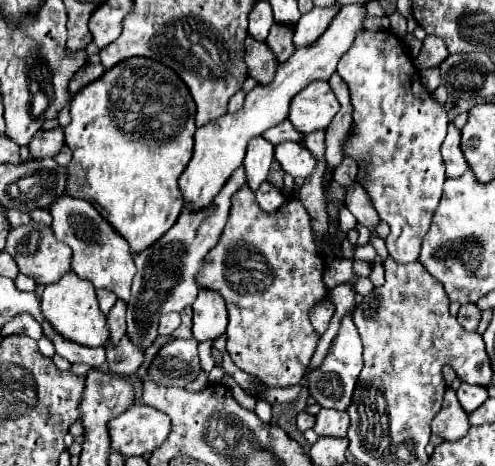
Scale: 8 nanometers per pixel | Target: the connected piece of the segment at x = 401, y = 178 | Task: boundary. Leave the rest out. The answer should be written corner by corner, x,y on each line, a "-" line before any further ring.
360,30
356,34
354,44
348,52
340,58
336,72
344,78
350,88
350,98
354,106
354,126
348,138
348,154
354,156
358,162
366,160
368,164
368,182
364,182
372,204
376,206
380,220
388,222
390,234
386,238
388,254
396,262
416,262
420,256
422,238
428,232
428,224
432,214
442,196
444,176
444,162
440,156
440,146
446,136
448,128
448,114
442,104
438,104
432,94
414,94
412,84
418,76
418,70
412,58
404,52
404,44
388,30
370,32

